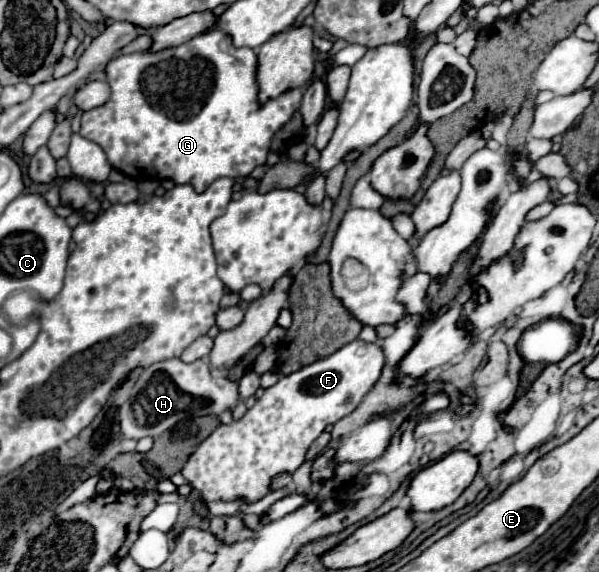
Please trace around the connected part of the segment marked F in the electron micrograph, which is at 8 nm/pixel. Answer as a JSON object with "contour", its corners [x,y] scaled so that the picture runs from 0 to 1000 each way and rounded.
{"contour":[[[591,594],[571,605],[554,622],[528,629],[481,657],[471,657],[457,675],[441,682],[441,689],[427,699],[421,713],[411,717],[411,724],[401,734],[367,741],[341,773],[334,773],[321,801],[314,801],[314,808],[307,811],[304,832],[321,850],[321,857],[327,857],[341,874],[391,874],[397,867],[404,867],[411,878],[434,874],[447,864],[454,832],[467,825],[491,825],[494,818],[501,818],[511,787],[544,752],[544,745],[554,745],[601,706],[608,689],[634,661],[638,640],[641,615],[634,601],[611,601],[604,594]]]}

